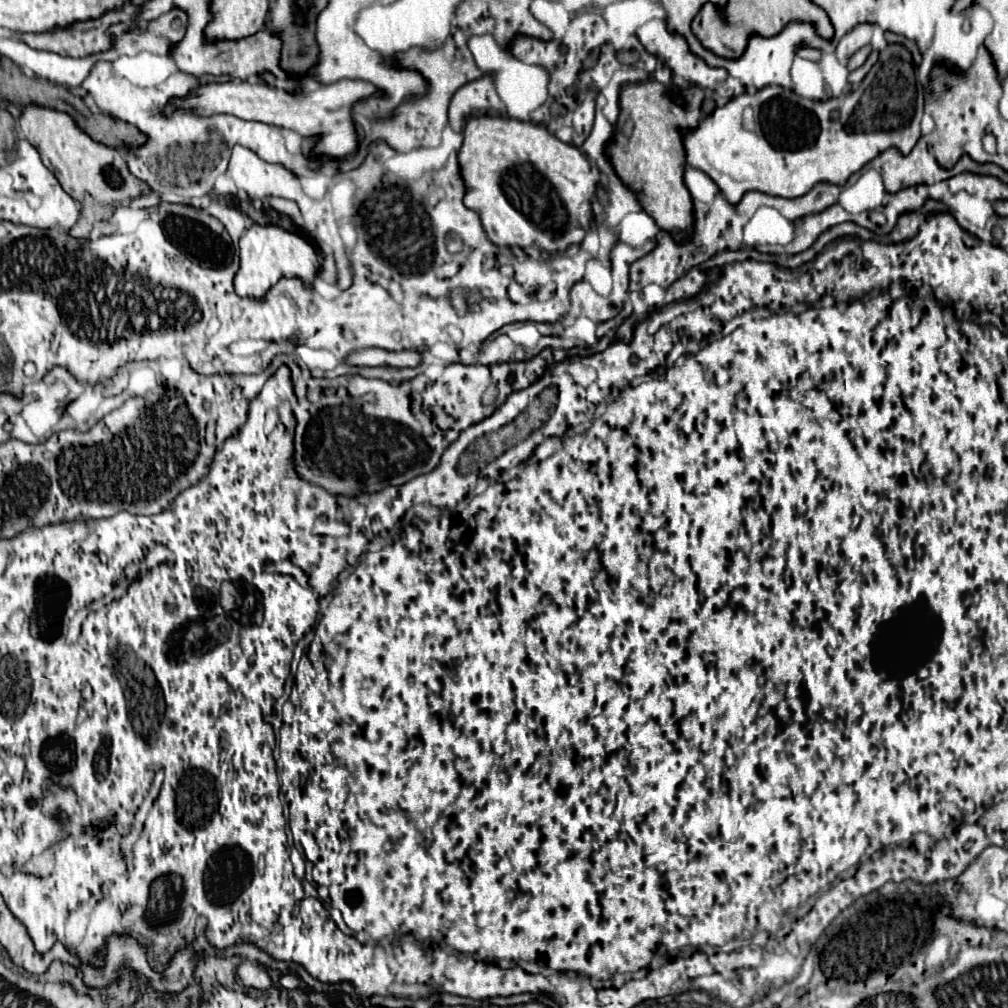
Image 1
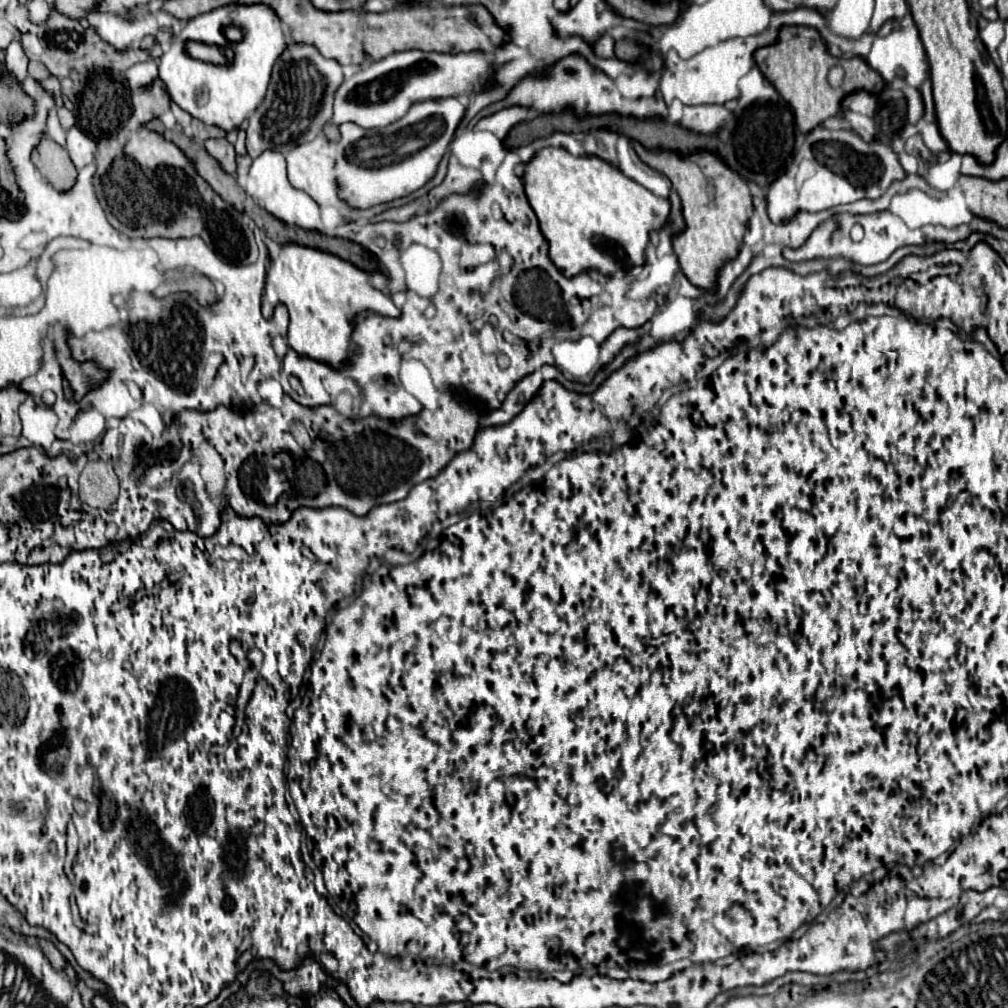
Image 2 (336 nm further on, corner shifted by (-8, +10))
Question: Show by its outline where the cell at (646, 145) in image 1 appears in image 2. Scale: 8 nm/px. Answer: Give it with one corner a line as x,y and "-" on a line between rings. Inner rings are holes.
634,142
632,148
642,162
670,178
682,200
686,230
674,238
680,270
694,286
714,292
720,268
738,256
748,230
748,220
752,218
754,206
748,184
712,152
694,152
690,156
680,156
676,152
650,152
638,142

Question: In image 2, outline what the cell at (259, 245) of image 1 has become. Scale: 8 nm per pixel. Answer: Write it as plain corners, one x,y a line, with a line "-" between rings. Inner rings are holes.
286,244
280,256
272,260
266,282
268,286
262,296
264,318
270,320
274,308
284,304
290,312
290,332
286,336
290,348
302,358
312,358
332,368
342,368
348,364
352,332
364,312
392,318
400,316
400,310
394,306
392,298
374,288
364,270
334,254
314,248

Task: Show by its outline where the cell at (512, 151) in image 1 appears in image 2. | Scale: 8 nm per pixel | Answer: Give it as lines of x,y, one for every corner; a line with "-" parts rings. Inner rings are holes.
544,148
526,164
524,188
536,216
540,218
540,228
550,242
550,258
568,278
588,270
612,276
616,272
630,272
634,266
642,266
646,262
650,234
668,224
670,202
666,198
652,194
598,156
572,156
564,148

